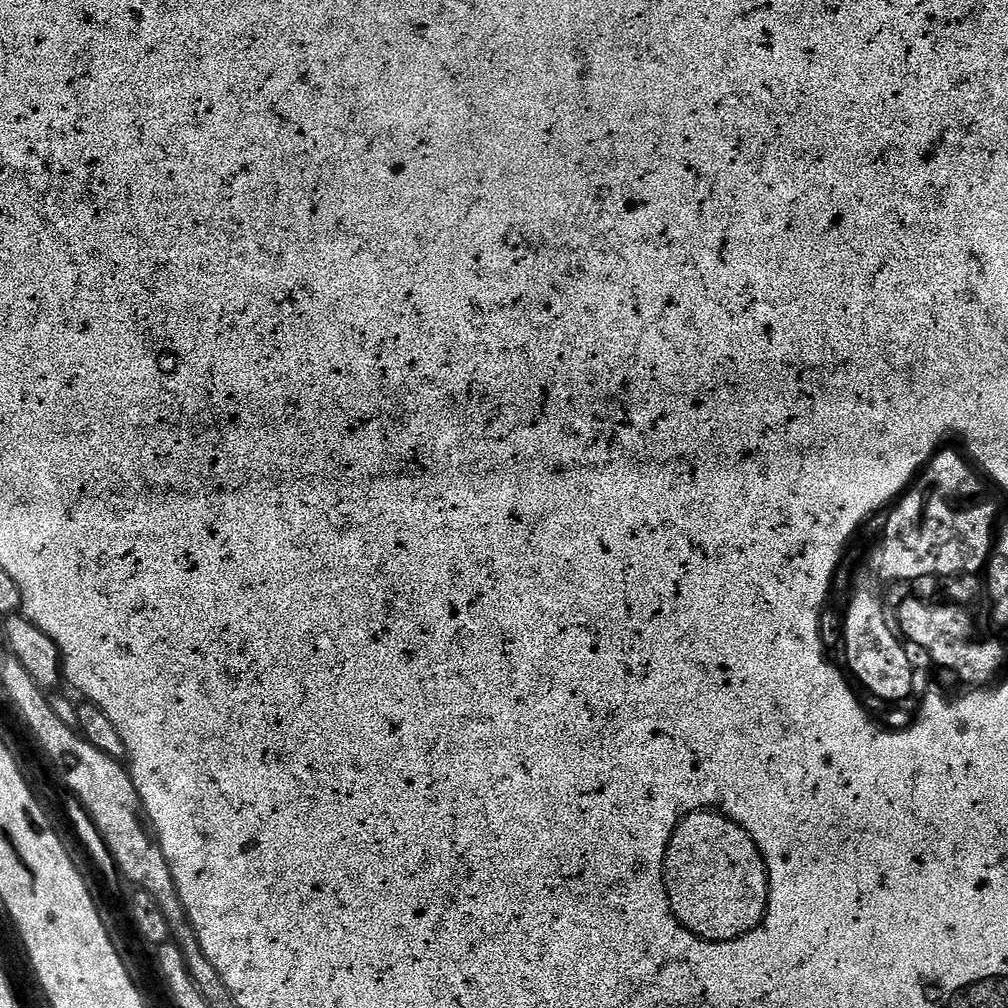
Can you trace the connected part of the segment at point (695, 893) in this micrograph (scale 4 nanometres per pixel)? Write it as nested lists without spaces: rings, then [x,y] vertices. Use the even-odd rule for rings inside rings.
[[[715,810],[691,812],[674,830],[664,859],[664,885],[676,921],[702,940],[737,940],[753,932],[768,912],[768,871],[754,838]]]

